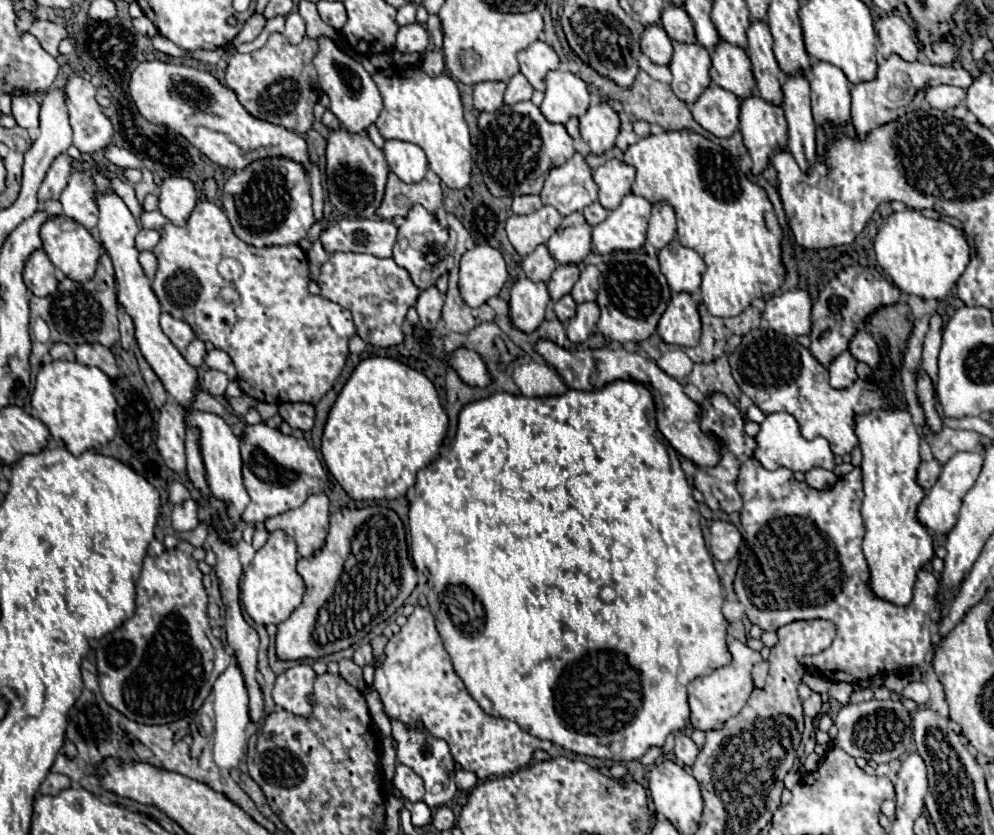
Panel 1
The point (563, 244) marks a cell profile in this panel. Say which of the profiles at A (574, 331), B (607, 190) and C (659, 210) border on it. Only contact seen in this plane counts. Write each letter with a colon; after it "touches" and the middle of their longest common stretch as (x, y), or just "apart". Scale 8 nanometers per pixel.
A: apart
B: apart
C: apart

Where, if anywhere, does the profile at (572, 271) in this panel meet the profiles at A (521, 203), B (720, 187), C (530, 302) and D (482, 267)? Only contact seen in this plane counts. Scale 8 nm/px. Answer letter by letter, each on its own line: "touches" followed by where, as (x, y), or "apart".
A: apart
B: apart
C: touches (548, 291)
D: apart

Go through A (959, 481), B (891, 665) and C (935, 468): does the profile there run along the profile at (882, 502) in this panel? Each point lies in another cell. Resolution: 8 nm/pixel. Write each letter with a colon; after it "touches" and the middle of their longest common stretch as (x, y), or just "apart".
A: touches (919, 519)
B: touches (866, 559)
C: touches (917, 480)

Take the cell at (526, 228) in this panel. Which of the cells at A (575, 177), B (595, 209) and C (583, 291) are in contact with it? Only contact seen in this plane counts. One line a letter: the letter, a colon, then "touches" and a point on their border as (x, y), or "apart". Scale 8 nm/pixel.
A: touches (555, 208)
B: apart
C: apart

